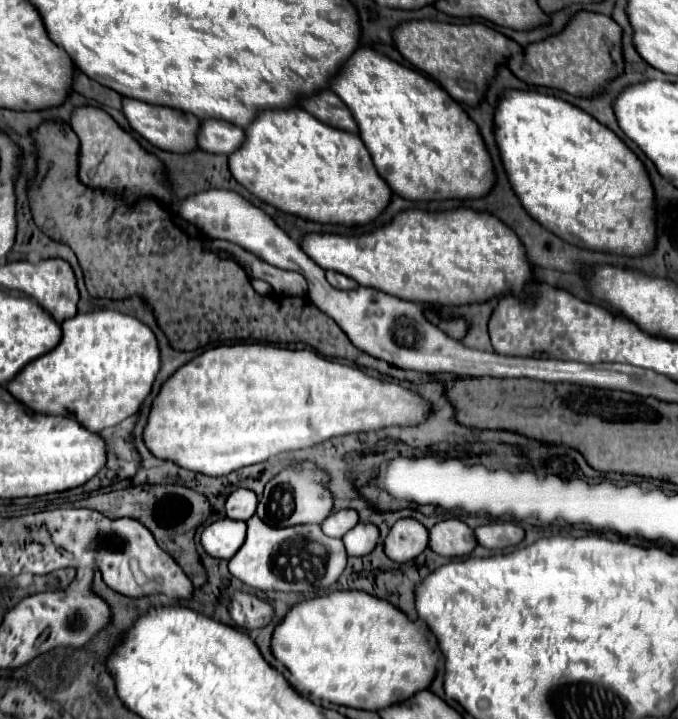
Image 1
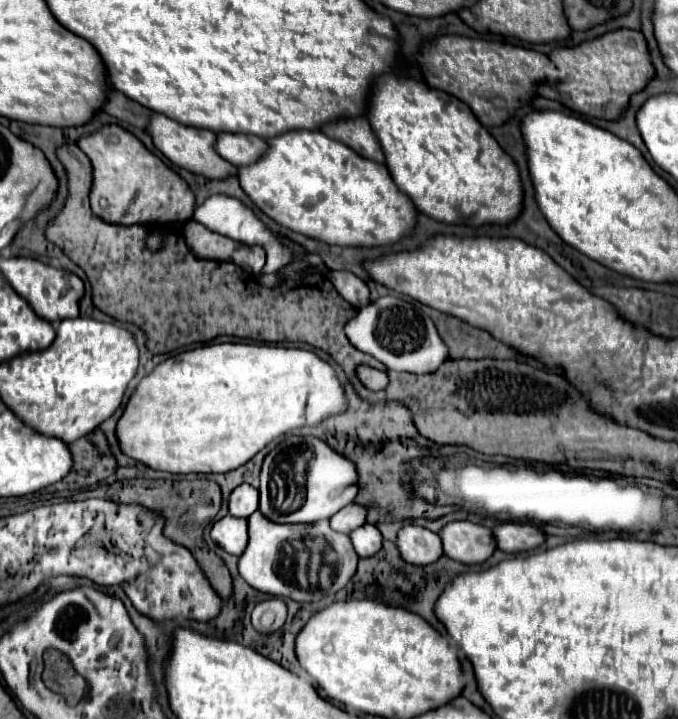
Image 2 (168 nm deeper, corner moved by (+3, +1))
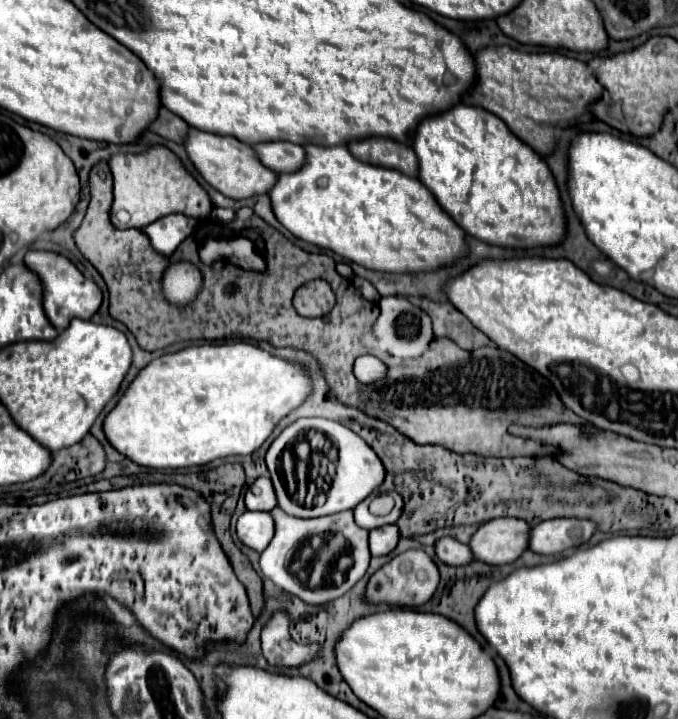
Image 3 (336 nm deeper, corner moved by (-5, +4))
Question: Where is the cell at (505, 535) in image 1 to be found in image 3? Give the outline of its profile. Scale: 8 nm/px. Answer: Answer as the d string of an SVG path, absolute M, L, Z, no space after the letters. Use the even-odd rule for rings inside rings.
M554 518L532 526L528 548L536 554L560 554L580 546L596 532L596 524L578 518Z

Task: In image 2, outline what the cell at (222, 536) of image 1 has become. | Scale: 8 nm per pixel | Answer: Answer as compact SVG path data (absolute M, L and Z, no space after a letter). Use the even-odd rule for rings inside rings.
M226 515L214 523L210 535L224 551L232 555L242 555L248 545L248 521L242 517Z

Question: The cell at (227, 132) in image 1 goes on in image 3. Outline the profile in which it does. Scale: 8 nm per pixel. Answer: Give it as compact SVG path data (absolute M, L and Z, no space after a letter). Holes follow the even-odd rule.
M260 142L252 146L258 160L272 172L294 172L304 162L304 148L292 142Z

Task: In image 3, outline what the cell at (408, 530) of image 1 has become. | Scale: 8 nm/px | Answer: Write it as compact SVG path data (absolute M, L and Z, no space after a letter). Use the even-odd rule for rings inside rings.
M444 536L444 538L436 540L434 550L436 550L436 556L444 564L450 564L450 566L462 566L462 564L472 562L470 548L466 544L462 544L462 542L458 542L452 536Z

